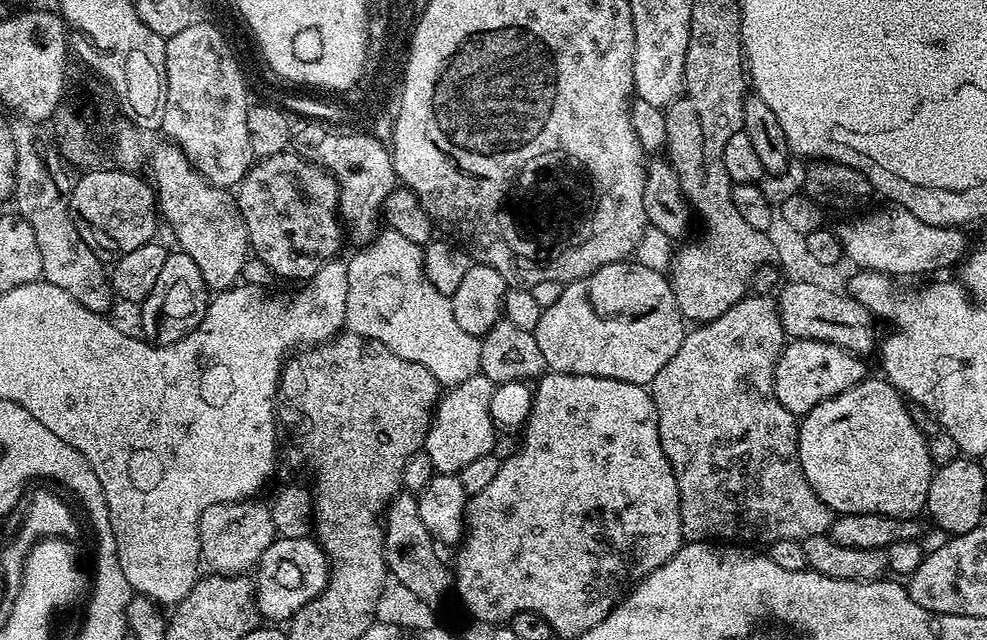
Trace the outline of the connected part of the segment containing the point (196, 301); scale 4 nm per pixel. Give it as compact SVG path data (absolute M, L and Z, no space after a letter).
M179 250L169 251L166 262L162 262L162 271L154 282L154 290L150 290L150 294L139 305L143 339L157 346L181 340L187 332L199 326L209 299L208 287L198 266L194 266L194 258Z

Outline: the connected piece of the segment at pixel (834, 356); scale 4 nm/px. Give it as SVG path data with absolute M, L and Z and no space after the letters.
M793 339L785 343L776 363L776 377L774 378L774 390L778 394L778 402L782 402L782 406L786 406L786 410L790 410L793 414L803 414L814 410L814 406L850 390L865 379L864 364L860 360L863 359L859 355L846 352L838 345L828 344L824 340Z

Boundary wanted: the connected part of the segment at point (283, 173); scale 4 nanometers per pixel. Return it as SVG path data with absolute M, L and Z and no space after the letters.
M293 150L257 159L240 181L234 199L248 228L251 251L274 275L307 281L321 264L328 263L339 253L336 251L340 248L340 234L342 238L342 220L337 214L336 180L319 163L304 159Z

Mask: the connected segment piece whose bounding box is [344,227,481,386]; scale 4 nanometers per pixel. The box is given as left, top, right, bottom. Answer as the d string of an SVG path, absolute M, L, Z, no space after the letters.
M385 227L376 233L370 244L357 252L360 253L353 260L347 261L348 289L344 315L347 331L382 342L382 346L394 350L398 358L426 366L426 370L430 370L432 377L441 385L461 384L466 382L466 378L477 375L480 372L481 337L466 334L466 330L458 326L451 299L428 281L428 275L424 272L424 248L410 242L410 238L405 238L403 234L398 234L398 230Z

